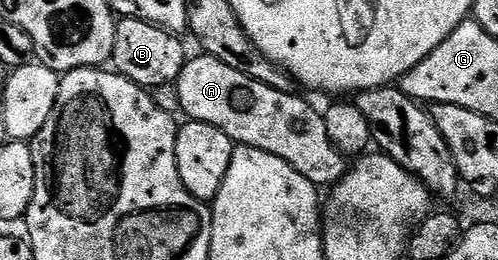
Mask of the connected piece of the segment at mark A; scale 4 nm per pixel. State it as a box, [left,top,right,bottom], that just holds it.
[176,52,348,187]

